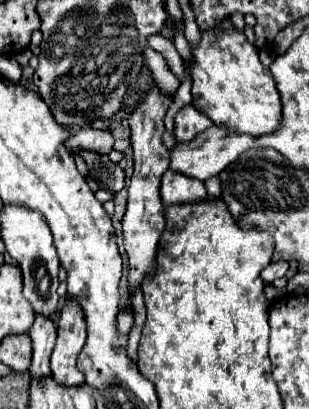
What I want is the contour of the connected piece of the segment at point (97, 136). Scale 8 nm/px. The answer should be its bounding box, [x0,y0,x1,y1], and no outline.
[65,127,113,155]

